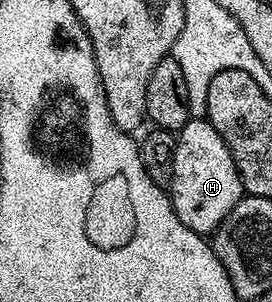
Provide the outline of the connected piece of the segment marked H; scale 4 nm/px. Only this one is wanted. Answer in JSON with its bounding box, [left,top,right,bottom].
[168,118,244,234]

